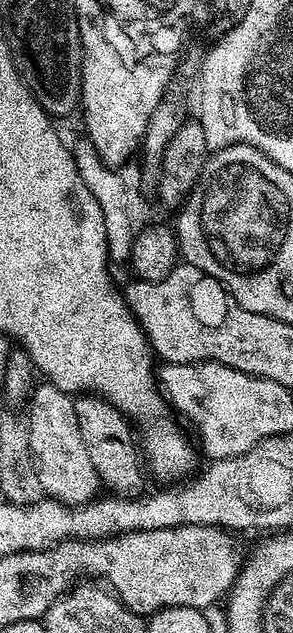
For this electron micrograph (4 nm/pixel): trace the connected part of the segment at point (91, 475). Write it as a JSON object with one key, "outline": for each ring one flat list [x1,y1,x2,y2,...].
{"outline":[[50,382,36,383,29,393,31,409,27,412,25,423,29,434,29,450,33,466,37,470,37,482,41,482,44,497,76,508,78,504,90,504,100,495,99,475,89,462,89,453,81,439,81,430,77,427,75,401]]}

